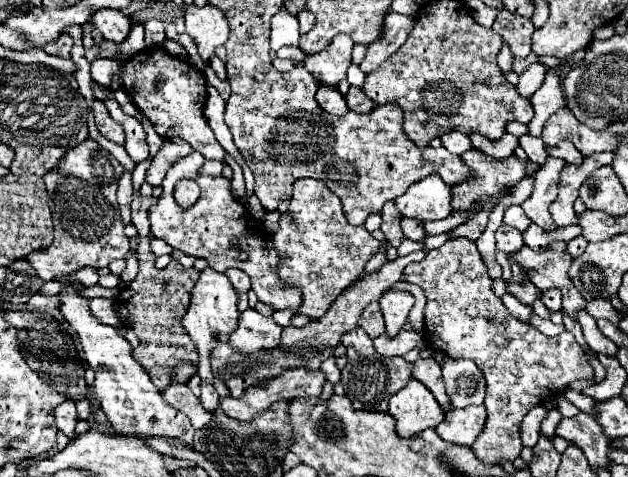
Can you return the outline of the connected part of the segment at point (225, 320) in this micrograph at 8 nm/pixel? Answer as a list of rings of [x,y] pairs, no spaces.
[[[203,269],[199,281],[195,283],[195,289],[191,291],[191,303],[189,309],[183,317],[183,327],[187,329],[187,333],[191,335],[191,339],[197,345],[199,351],[199,371],[197,375],[201,377],[201,403],[205,405],[205,409],[209,409],[209,413],[213,413],[219,407],[219,395],[215,391],[215,387],[211,385],[213,381],[213,373],[209,367],[209,353],[211,349],[221,343],[227,341],[229,333],[237,329],[237,321],[239,321],[239,311],[237,311],[237,293],[233,289],[233,285],[229,283],[227,275],[221,275],[213,269]]]

